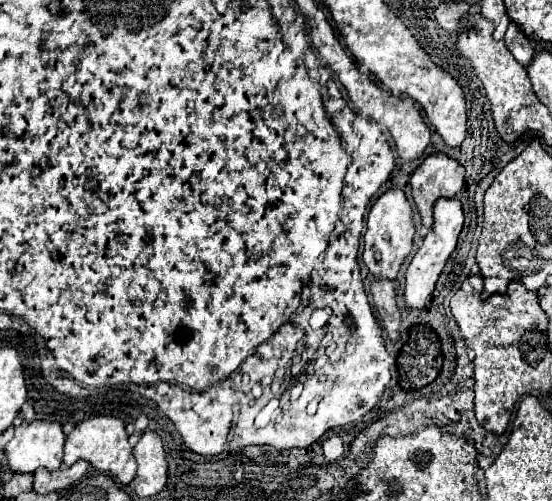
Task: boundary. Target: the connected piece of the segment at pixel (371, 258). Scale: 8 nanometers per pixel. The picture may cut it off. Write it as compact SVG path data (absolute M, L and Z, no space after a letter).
M397 186L389 188L385 194L381 194L375 200L375 204L371 206L371 212L367 216L363 262L367 264L367 268L373 276L395 280L401 262L411 252L411 242L413 242L413 234L415 234L411 212L413 212L411 204L407 202L403 190Z

